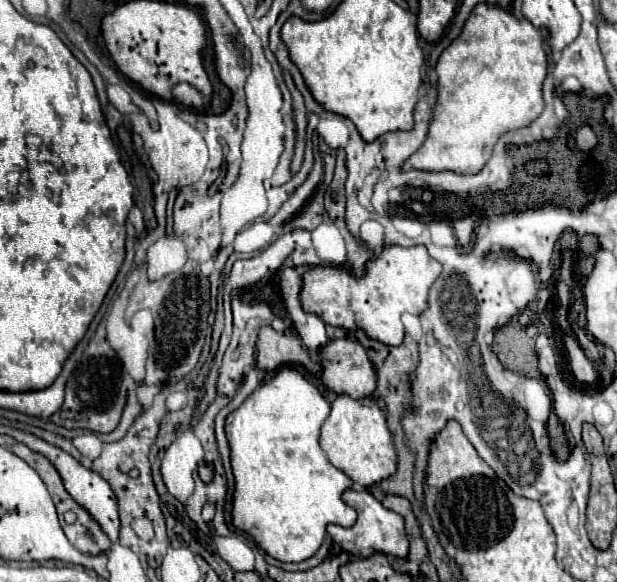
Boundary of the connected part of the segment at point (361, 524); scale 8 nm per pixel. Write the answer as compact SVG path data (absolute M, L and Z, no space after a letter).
M346 489L346 493L342 495L342 501L358 511L358 519L348 529L344 529L340 525L328 525L328 535L332 537L332 541L336 545L340 545L344 551L348 551L356 557L370 557L376 551L386 553L386 555L394 555L394 557L406 557L408 555L408 537L404 531L404 519L398 513L394 513L392 509L386 509L366 489L362 489L362 491Z

